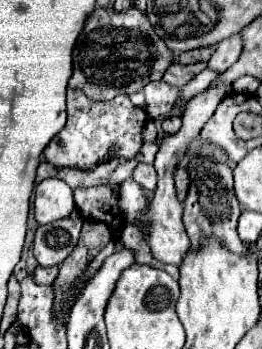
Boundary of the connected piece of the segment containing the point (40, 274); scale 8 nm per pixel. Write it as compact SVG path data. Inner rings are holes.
M35 267L35 283L51 285L57 279L57 267Z

